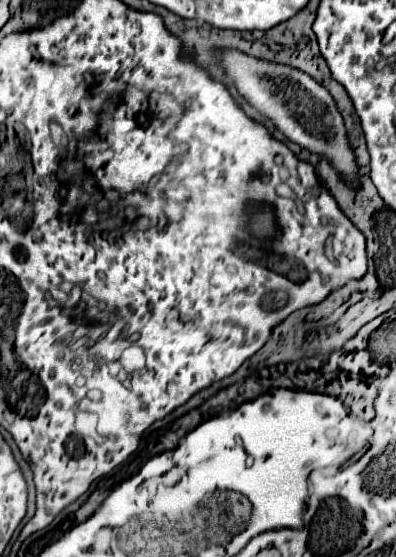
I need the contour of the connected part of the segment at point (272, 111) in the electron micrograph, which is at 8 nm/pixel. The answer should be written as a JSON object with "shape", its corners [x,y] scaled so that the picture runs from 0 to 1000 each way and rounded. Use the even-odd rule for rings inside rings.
{"shape":[[[573,90],[558,97],[558,104],[573,133],[588,140],[593,154],[604,158],[604,169],[619,172],[639,194],[649,194],[659,205],[684,212],[694,226],[730,251],[750,255],[755,262],[775,266],[790,276],[826,280],[831,291],[861,309],[866,323],[896,330],[902,294],[891,269],[876,255],[866,212],[856,212],[856,197],[836,169],[826,169],[826,162],[816,162],[806,147],[795,147],[785,136],[775,136],[760,126],[634,104],[604,90]]]}

